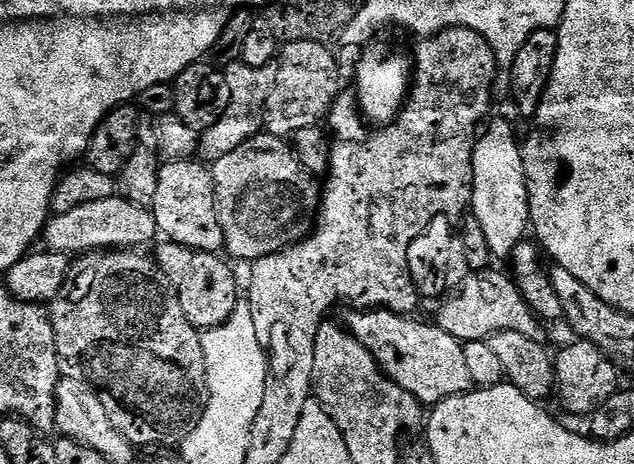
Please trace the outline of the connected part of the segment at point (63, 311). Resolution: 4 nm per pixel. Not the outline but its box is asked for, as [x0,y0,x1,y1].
[49,252,207,448]

